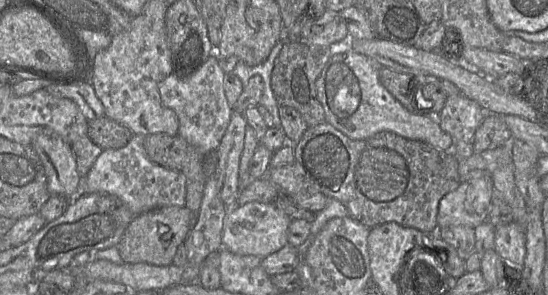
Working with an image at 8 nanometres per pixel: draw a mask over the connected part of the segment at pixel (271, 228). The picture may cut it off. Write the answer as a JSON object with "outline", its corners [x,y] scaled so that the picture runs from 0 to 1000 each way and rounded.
{"outline":[[[454,685],[418,702],[407,786],[405,837],[434,864],[464,864],[482,875],[516,841],[526,807],[533,742],[496,688]]]}

